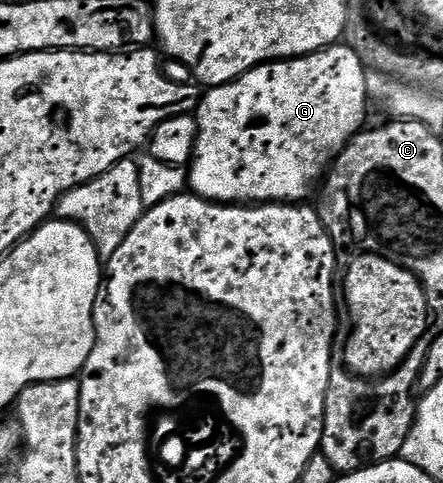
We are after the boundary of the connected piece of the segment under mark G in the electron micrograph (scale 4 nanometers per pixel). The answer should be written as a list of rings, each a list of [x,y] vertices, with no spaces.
[[[335,44],[318,50],[315,54],[304,54],[301,58],[287,58],[277,62],[266,62],[263,66],[252,68],[246,74],[241,74],[235,82],[229,82],[223,86],[211,86],[202,95],[202,101],[198,103],[196,121],[198,123],[198,135],[194,141],[194,157],[188,167],[188,186],[193,193],[209,202],[225,202],[227,204],[269,204],[281,202],[283,204],[302,204],[307,201],[310,193],[315,193],[316,187],[323,181],[324,175],[333,166],[338,153],[354,139],[367,125],[366,92],[367,69],[362,65],[360,56],[350,46]]]

